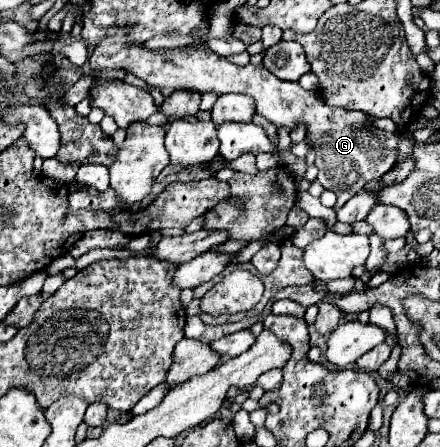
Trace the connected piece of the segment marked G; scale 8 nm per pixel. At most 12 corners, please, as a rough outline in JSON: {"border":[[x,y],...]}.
{"border":[[110,28],[96,72],[156,88],[240,92],[276,126],[308,124],[334,210],[398,160],[364,112],[210,50],[158,54]]}

